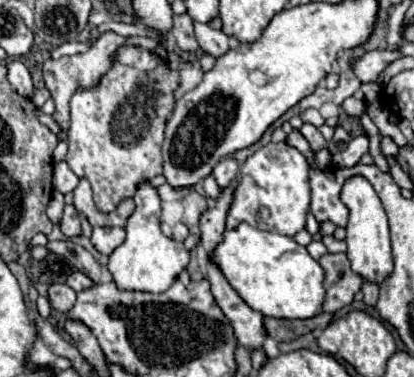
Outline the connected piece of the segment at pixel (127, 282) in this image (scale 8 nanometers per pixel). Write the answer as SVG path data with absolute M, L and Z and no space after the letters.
M147 181L137 189L135 197L135 213L127 221L127 239L115 253L109 255L109 271L119 285L119 289L135 289L135 291L149 291L149 293L163 293L171 287L171 283L179 277L181 271L187 269L191 253L185 249L181 241L169 239L159 229L159 213L161 201L157 191L147 185Z

